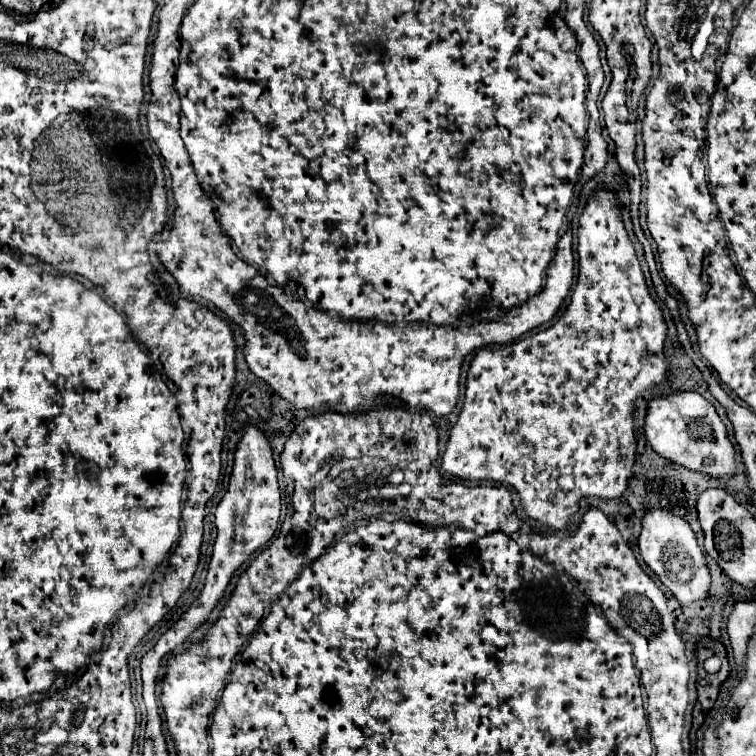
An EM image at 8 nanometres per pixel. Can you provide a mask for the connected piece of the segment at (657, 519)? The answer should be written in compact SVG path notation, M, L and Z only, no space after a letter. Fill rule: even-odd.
M658 507L648 509L642 523L642 533L638 537L638 547L644 563L660 577L660 581L672 591L680 605L692 605L694 601L708 597L710 569L694 531L682 517L670 515Z

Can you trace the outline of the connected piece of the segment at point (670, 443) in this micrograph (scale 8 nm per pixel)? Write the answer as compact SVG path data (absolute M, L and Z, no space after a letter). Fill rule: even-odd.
M682 391L668 397L652 399L648 403L644 431L652 449L676 465L704 473L722 483L730 481L730 477L736 475L736 449L728 439L726 425L718 417L716 409L698 393Z

